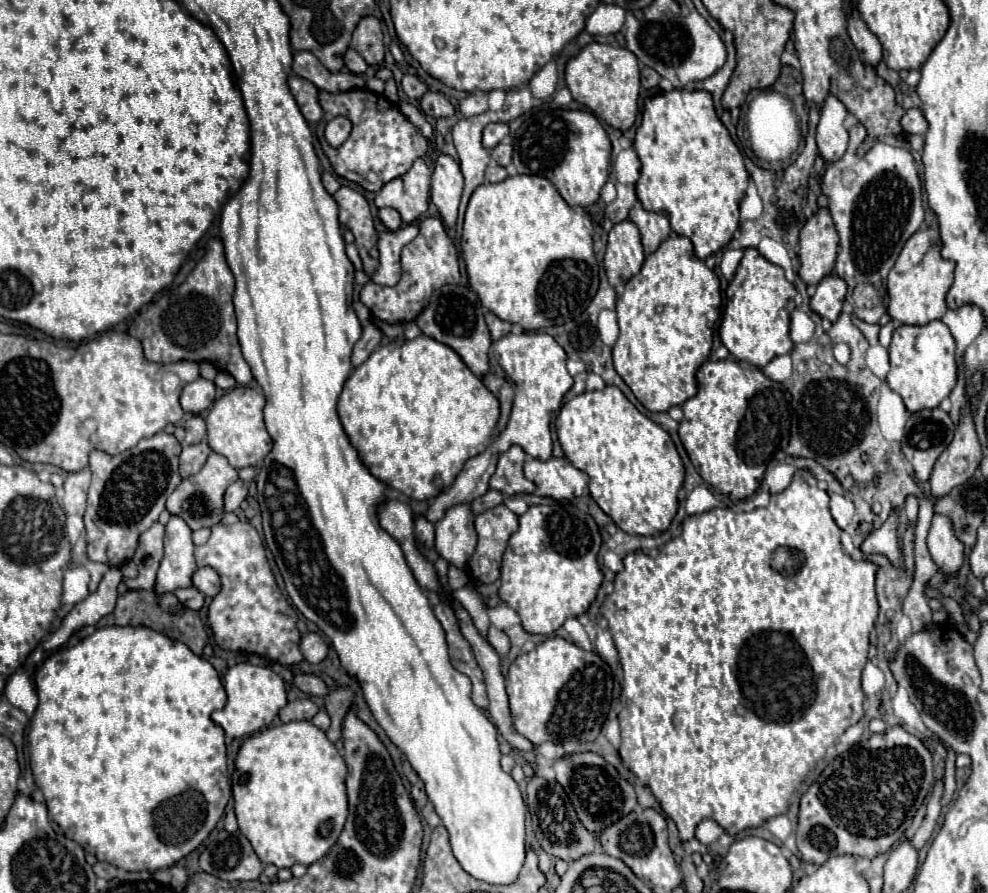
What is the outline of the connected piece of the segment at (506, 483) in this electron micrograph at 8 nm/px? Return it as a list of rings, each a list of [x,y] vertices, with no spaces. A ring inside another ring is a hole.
[[[511,446],[505,454],[501,454],[497,462],[497,470],[489,480],[489,488],[495,488],[503,494],[523,494],[523,492],[533,492],[535,486],[523,476],[523,462],[525,462],[525,452],[521,446]]]

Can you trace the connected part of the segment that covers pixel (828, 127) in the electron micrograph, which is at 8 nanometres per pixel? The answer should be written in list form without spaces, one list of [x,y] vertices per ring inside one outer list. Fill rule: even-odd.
[[[829,96],[821,108],[821,120],[817,126],[817,148],[825,164],[837,162],[847,150],[847,130],[843,126],[845,116],[845,106],[835,96]]]

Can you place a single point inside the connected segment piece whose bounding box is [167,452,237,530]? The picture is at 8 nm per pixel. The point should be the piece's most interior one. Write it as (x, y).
(203, 491)

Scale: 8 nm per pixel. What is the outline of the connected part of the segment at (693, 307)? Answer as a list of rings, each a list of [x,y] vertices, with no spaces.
[[[673,234],[661,242],[661,246],[645,258],[641,272],[627,280],[623,296],[617,298],[617,318],[621,332],[613,346],[613,366],[647,410],[667,412],[671,406],[681,406],[697,392],[695,372],[711,352],[713,326],[719,318],[719,306],[719,278],[699,258],[695,258],[689,238],[679,234]]]

